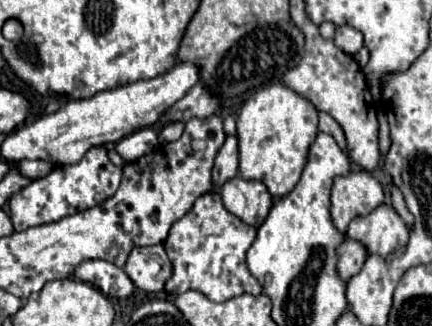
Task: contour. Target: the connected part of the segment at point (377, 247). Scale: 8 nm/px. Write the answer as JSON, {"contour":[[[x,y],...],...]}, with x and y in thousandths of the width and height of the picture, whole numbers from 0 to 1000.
{"contour":[[[882,623],[854,660],[822,666],[808,684],[803,727],[840,739],[854,776],[896,788],[910,764],[942,752],[947,709],[919,647],[905,629]]]}

